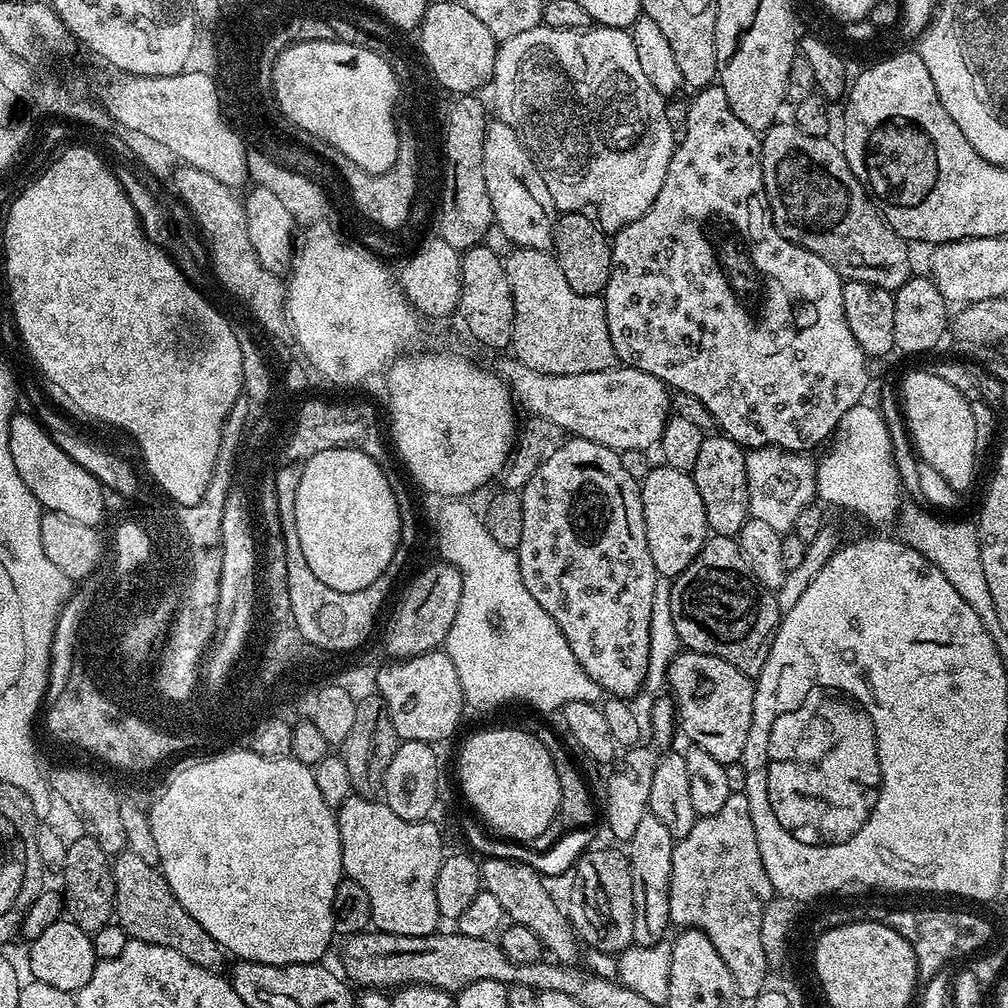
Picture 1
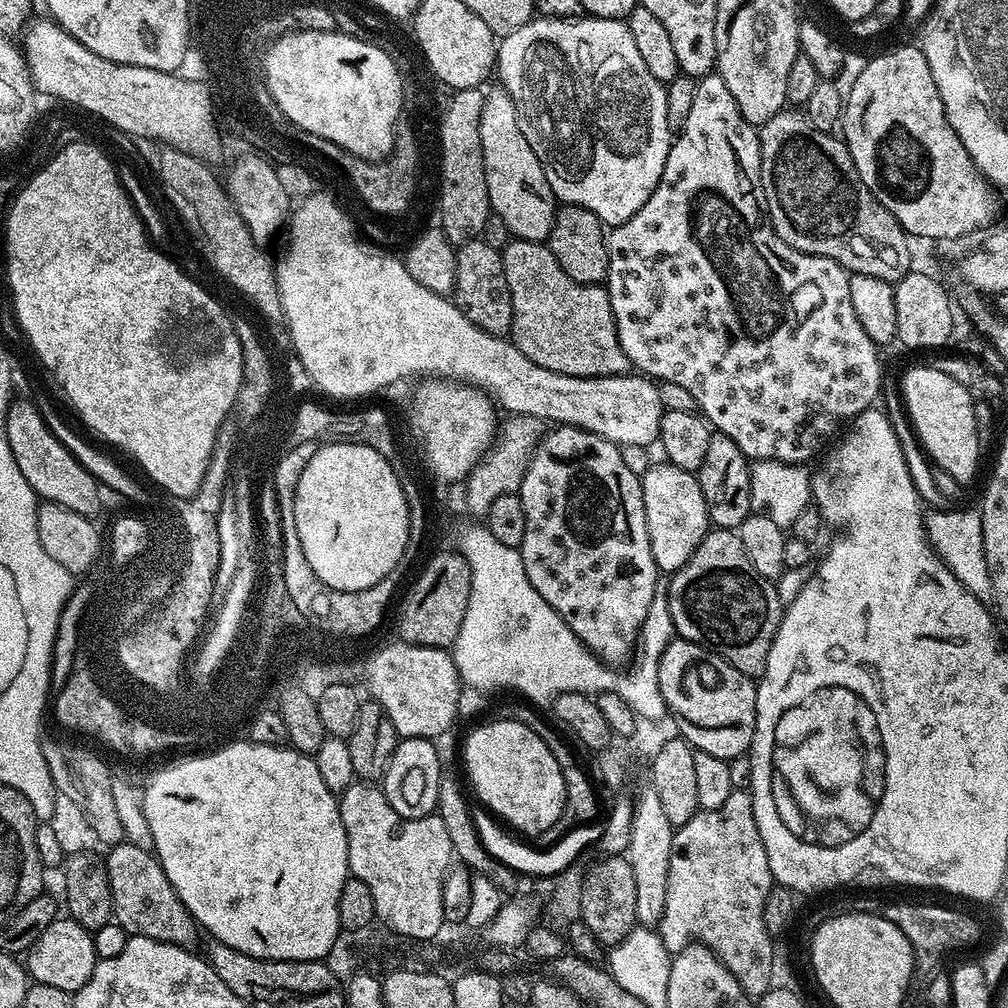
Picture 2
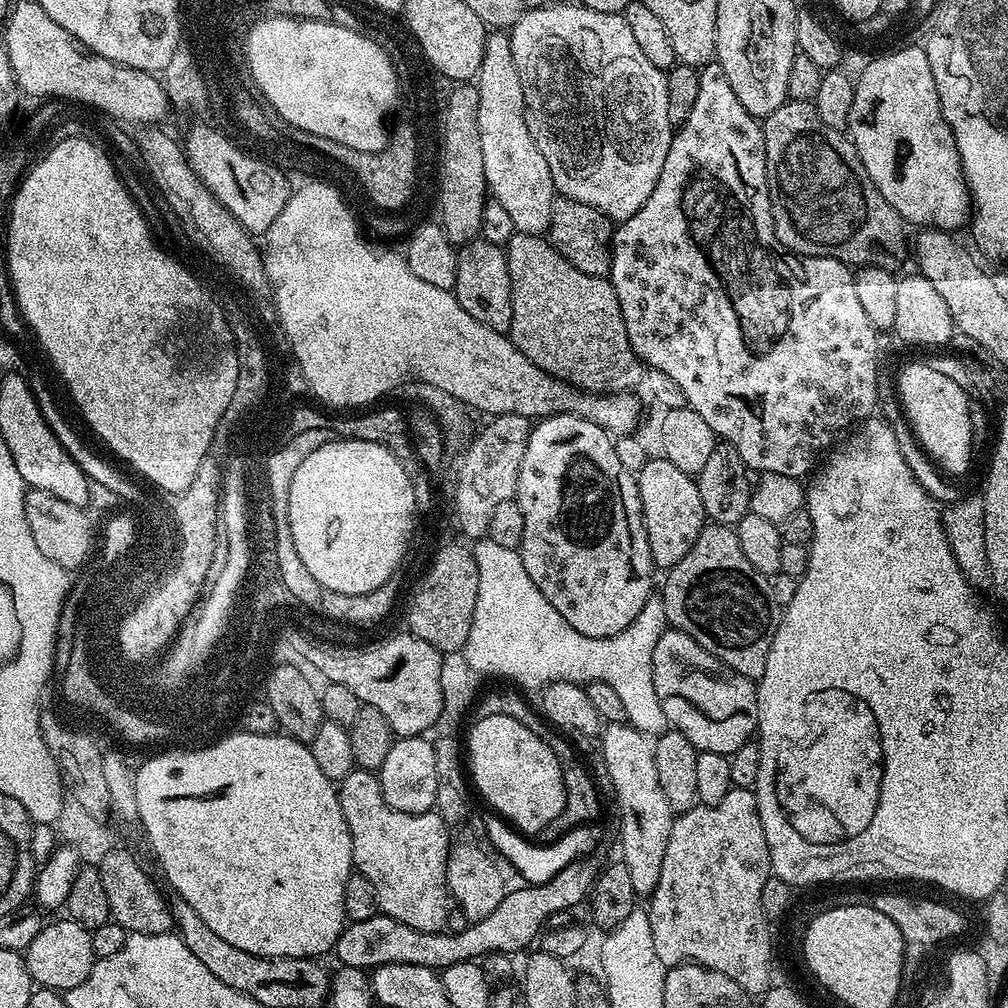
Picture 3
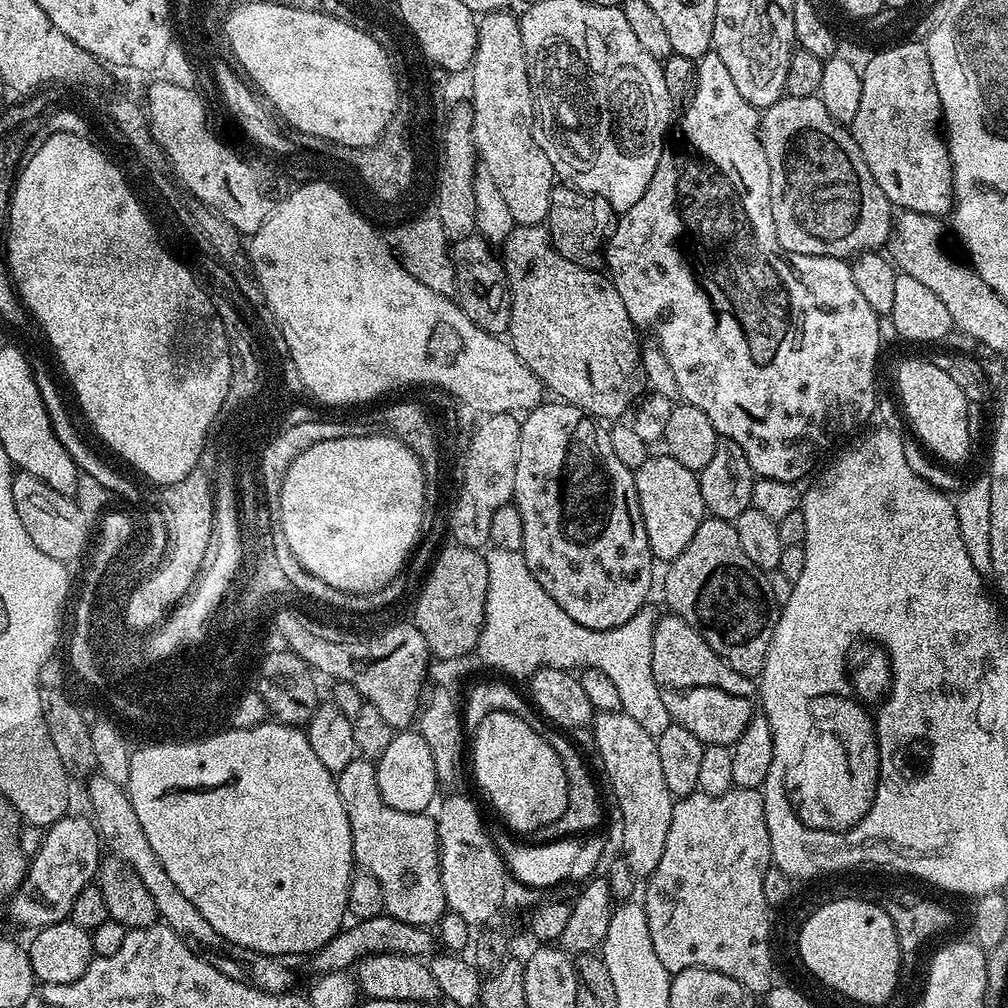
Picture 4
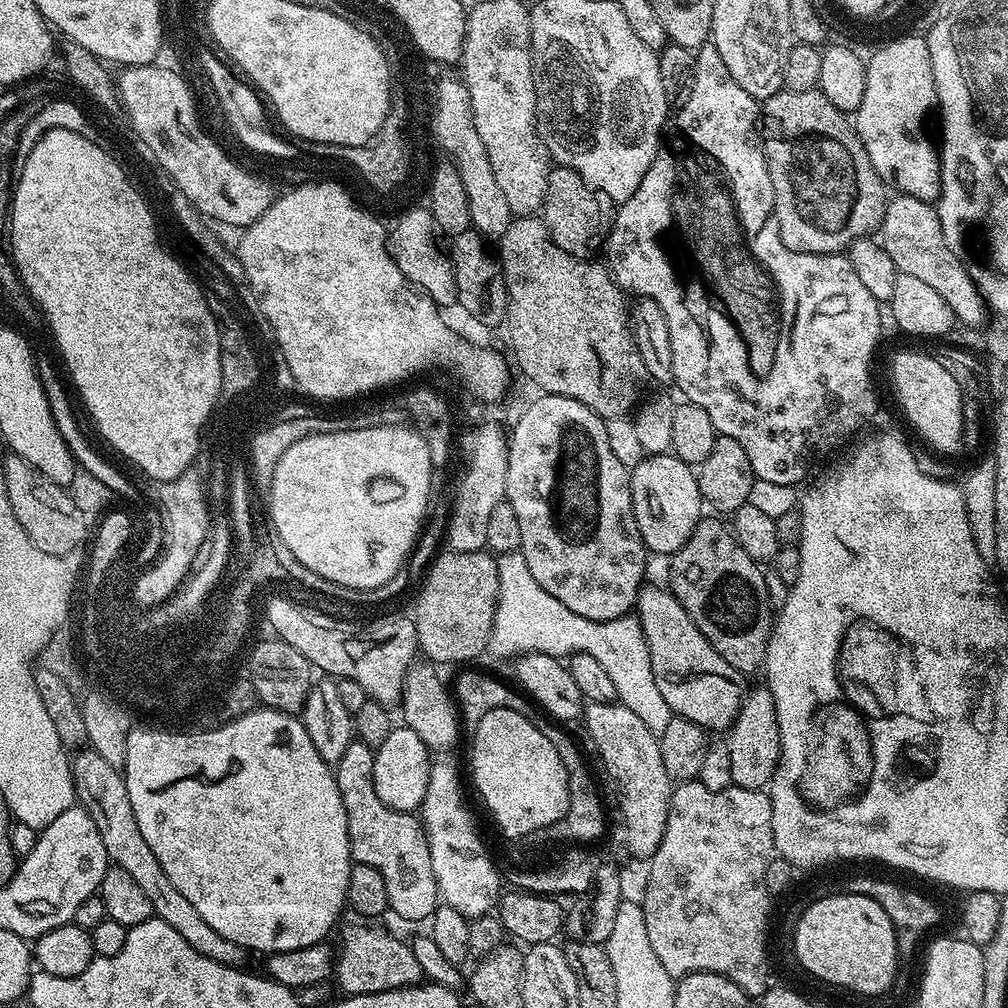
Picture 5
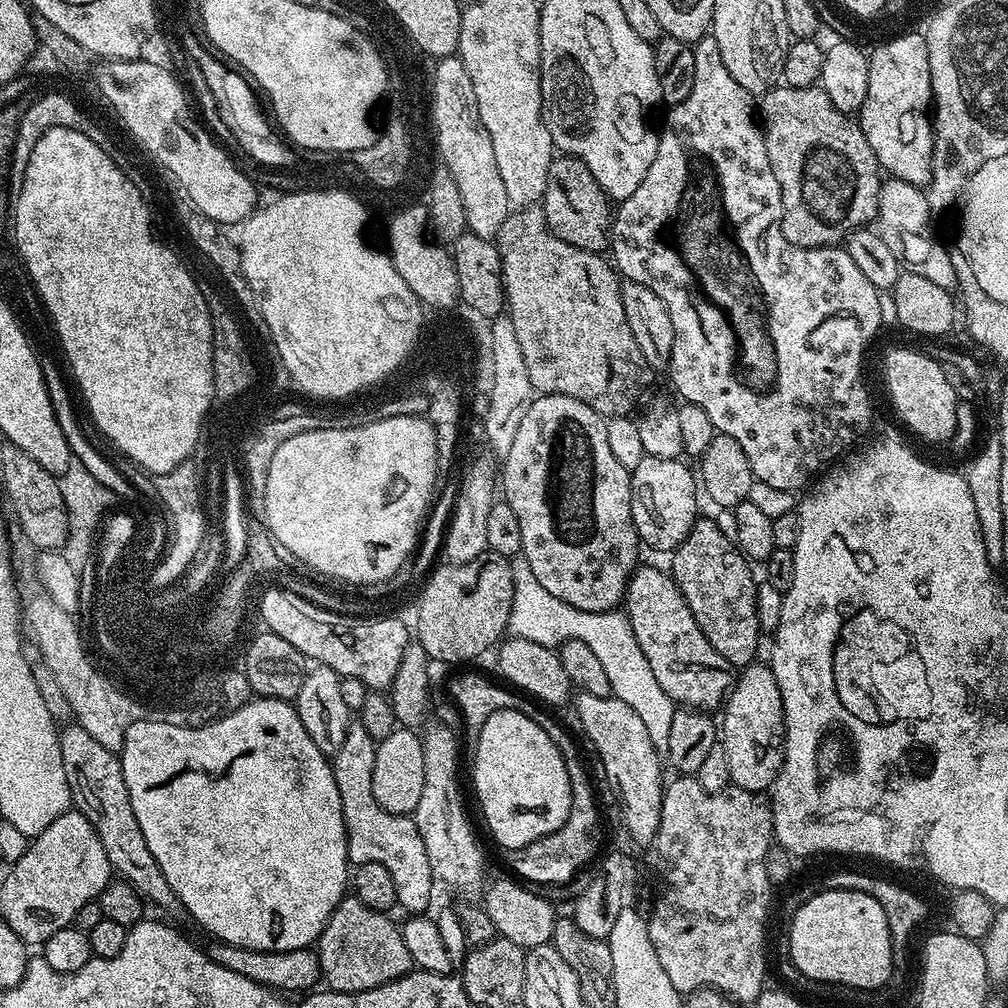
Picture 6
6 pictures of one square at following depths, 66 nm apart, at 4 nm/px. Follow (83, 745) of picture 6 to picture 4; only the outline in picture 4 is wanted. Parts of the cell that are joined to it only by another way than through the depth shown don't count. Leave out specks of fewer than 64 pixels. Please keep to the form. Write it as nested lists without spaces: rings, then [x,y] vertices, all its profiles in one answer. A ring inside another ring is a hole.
[[[99,774],[93,775],[88,782],[88,804],[92,807],[90,816],[97,832],[100,833],[103,847],[111,855],[126,862],[134,870],[134,874],[142,878],[142,886],[146,886],[150,898],[154,898],[156,915],[164,927],[174,930],[178,938],[182,938],[182,942],[186,942],[186,946],[194,950],[194,954],[210,962],[214,970],[222,970],[226,978],[234,978],[243,984],[251,984],[252,987],[261,988],[264,992],[289,991],[293,985],[292,972],[284,965],[287,963],[271,956],[263,956],[260,952],[250,950],[246,946],[238,946],[222,938],[222,934],[218,934],[218,930],[214,930],[214,926],[210,926],[210,922],[206,922],[206,918],[198,914],[194,902],[190,902],[190,898],[186,898],[186,894],[182,894],[178,886],[174,886],[170,874],[166,874],[162,862],[158,862],[158,854],[154,854],[150,841],[143,832],[142,822],[138,822],[138,814],[134,814],[134,806],[127,791],[121,785],[110,782],[110,778]]]

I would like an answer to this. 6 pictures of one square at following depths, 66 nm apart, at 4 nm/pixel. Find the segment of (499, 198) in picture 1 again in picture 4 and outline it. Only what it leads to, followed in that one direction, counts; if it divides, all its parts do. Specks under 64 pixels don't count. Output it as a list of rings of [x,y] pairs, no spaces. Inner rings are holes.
[[[501,10],[499,12],[485,12],[479,17],[476,29],[478,30],[478,42],[476,43],[476,53],[472,59],[470,69],[470,77],[472,80],[472,109],[474,110],[474,142],[478,153],[479,163],[488,171],[488,179],[494,182],[494,186],[498,186],[498,190],[502,193],[502,199],[506,201],[506,206],[514,213],[517,224],[544,224],[548,218],[550,210],[550,194],[554,185],[557,183],[558,177],[556,171],[550,166],[550,158],[546,158],[546,154],[542,154],[542,146],[538,146],[538,142],[534,142],[534,134],[532,133],[532,87],[528,81],[528,60],[524,57],[522,50],[522,30],[520,29],[520,21],[515,15],[511,16],[511,11]]]

